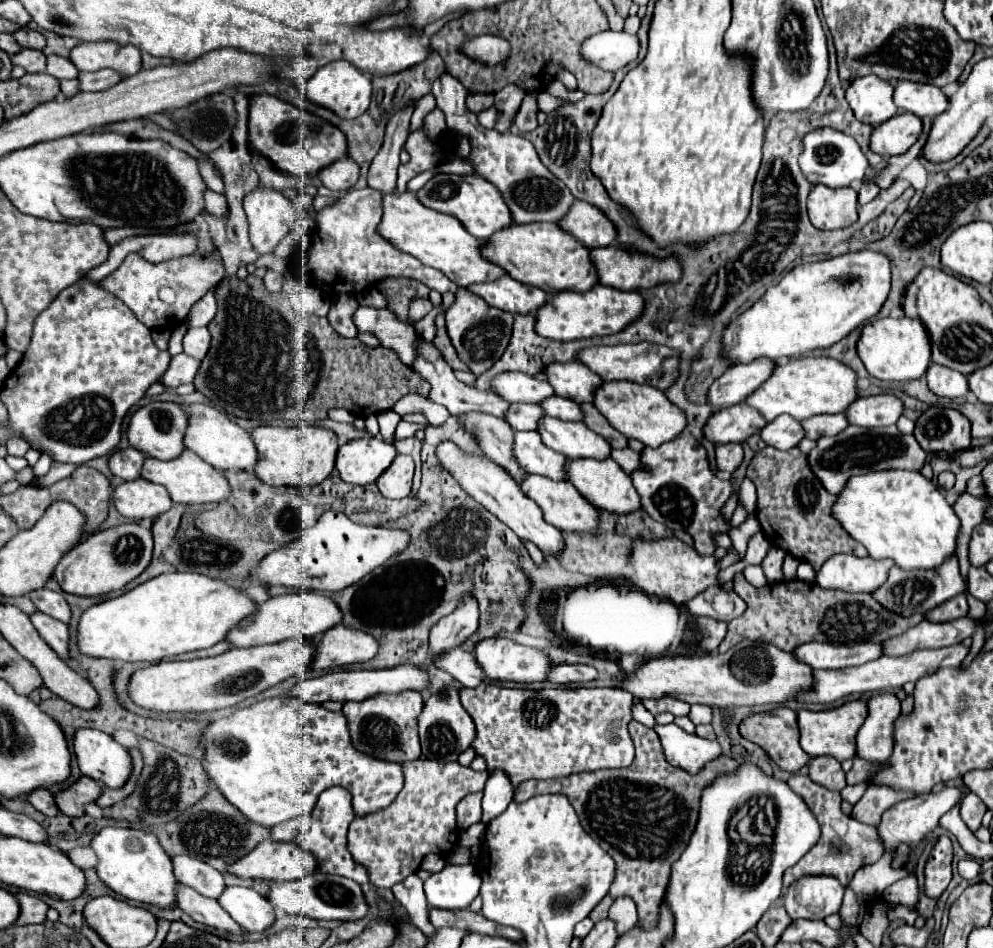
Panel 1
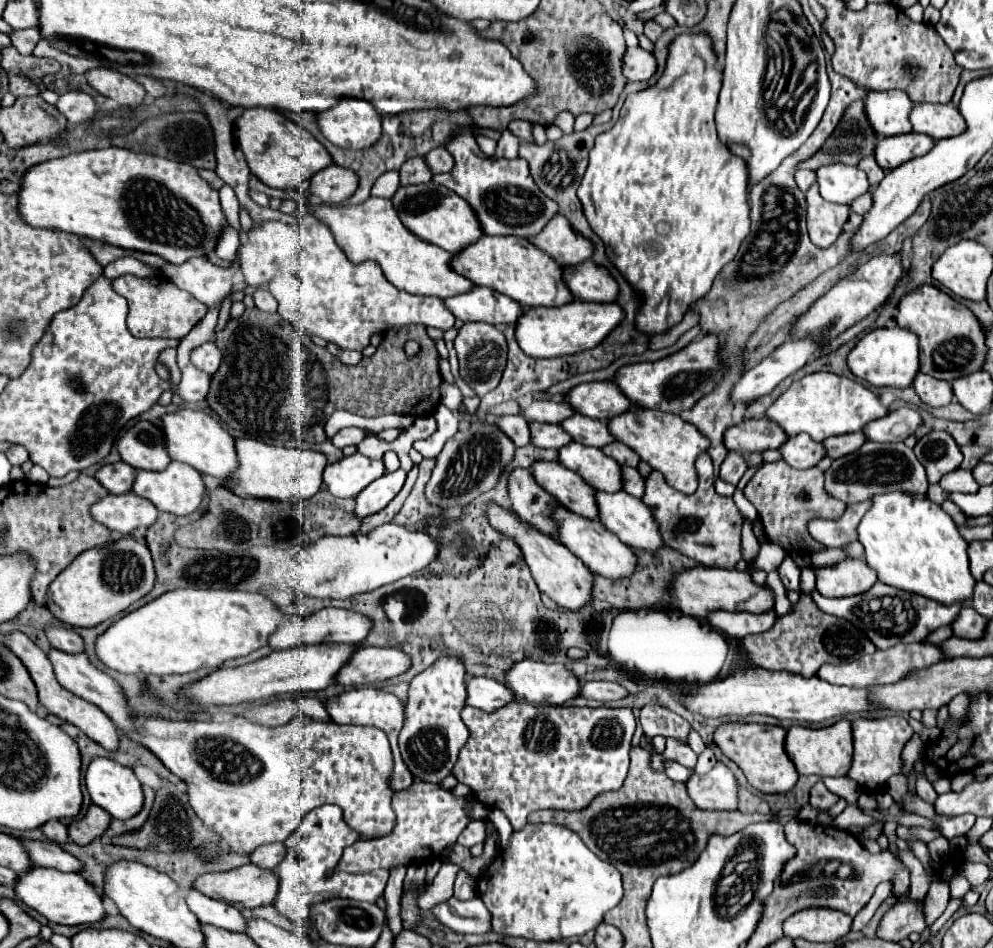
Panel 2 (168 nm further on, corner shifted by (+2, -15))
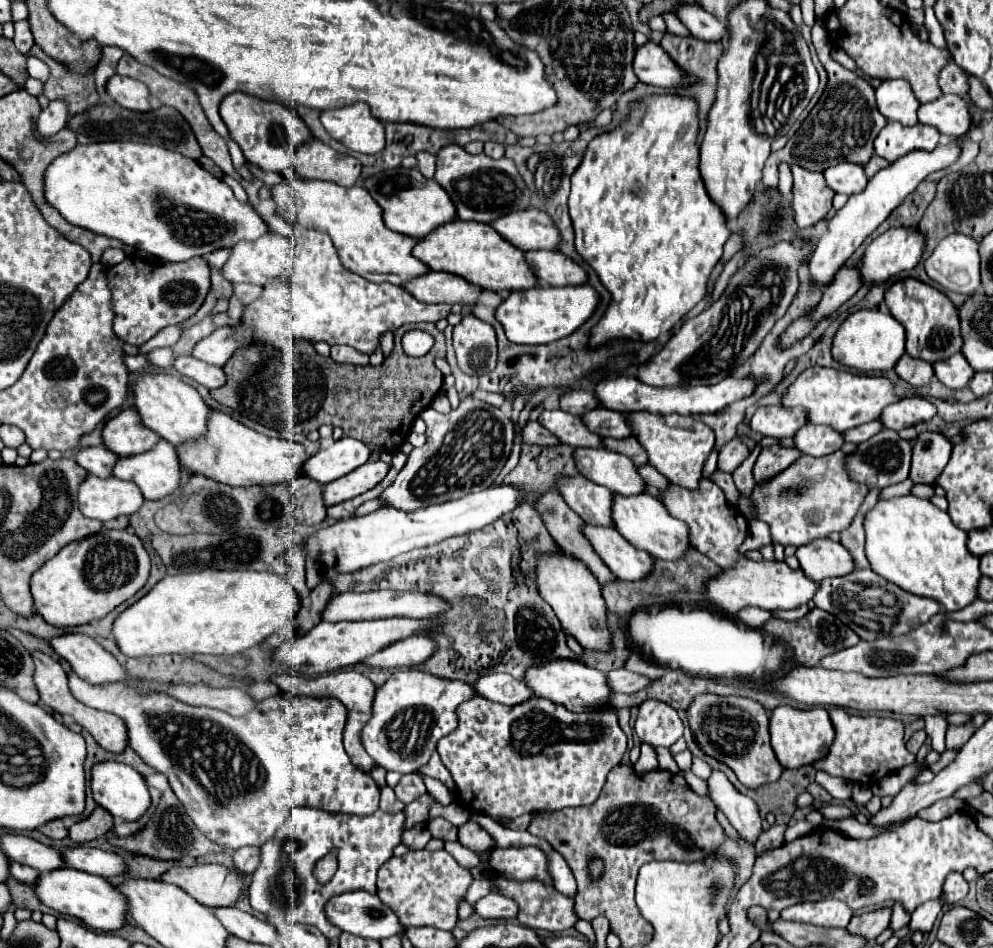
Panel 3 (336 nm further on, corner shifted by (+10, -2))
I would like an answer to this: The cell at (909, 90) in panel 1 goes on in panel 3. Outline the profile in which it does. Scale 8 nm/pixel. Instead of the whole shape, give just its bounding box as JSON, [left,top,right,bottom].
[918,96,972,138]

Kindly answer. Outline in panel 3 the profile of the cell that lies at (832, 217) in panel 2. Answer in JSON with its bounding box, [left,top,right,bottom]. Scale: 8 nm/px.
[790,166,834,228]

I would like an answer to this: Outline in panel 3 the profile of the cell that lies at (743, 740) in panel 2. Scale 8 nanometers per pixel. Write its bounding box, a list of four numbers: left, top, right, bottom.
[688,694,782,788]

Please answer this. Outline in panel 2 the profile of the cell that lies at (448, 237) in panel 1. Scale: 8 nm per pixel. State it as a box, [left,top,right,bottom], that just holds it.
[312,197,474,299]

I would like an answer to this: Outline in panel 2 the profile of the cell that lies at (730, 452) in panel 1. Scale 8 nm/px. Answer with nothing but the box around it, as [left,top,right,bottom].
[720,453,746,485]

